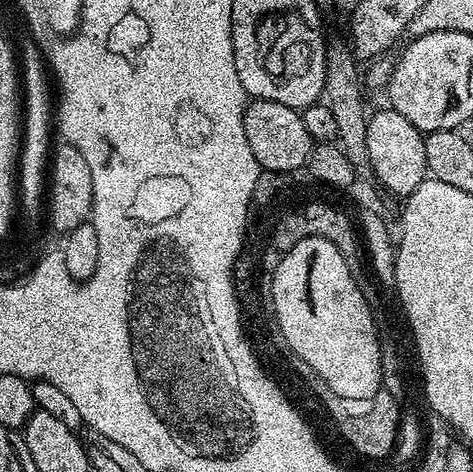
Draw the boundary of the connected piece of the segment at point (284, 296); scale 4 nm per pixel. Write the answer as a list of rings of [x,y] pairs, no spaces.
[[[320,236],[307,237],[297,242],[280,260],[272,274],[272,305],[280,334],[296,355],[307,363],[322,384],[329,386],[330,395],[336,398],[373,398],[381,390],[382,354],[380,352],[380,329],[375,329],[376,313],[371,312],[369,302],[349,272],[341,251]]]

